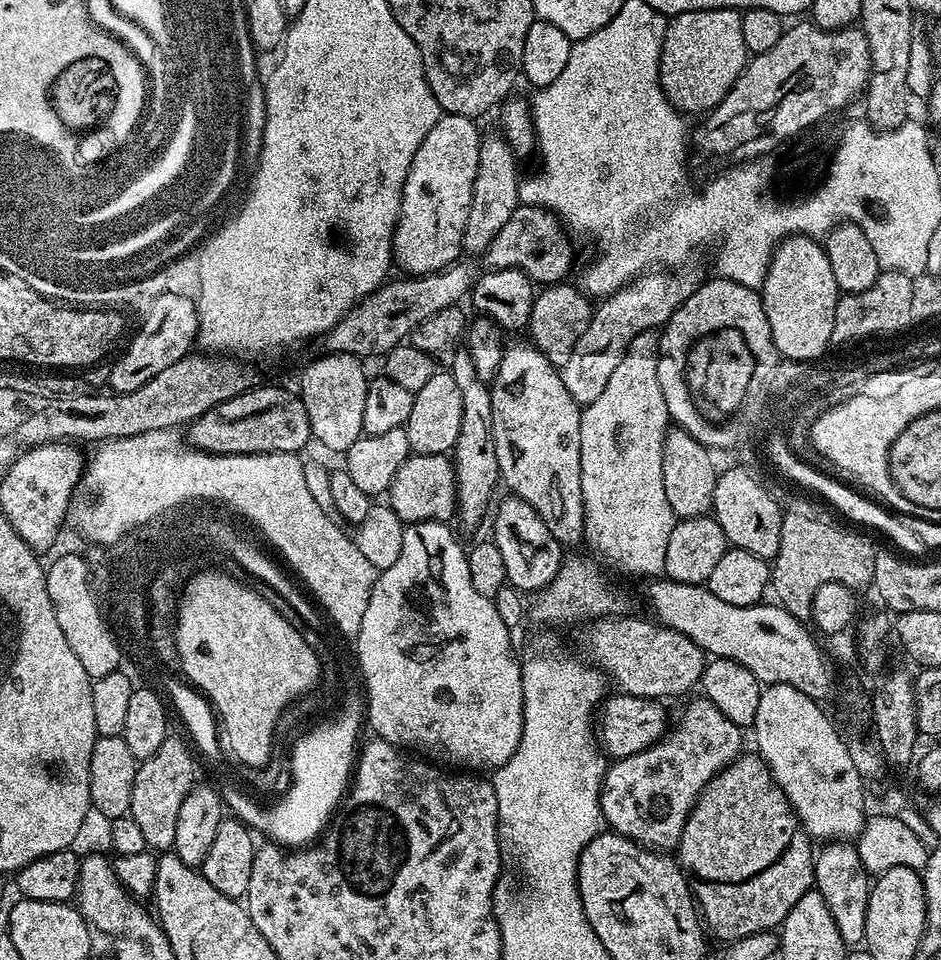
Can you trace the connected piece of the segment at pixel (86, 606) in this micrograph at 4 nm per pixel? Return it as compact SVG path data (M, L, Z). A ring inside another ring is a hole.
M64 552L46 568L46 590L50 594L50 602L54 604L54 614L58 618L58 626L62 626L62 635L70 642L70 650L82 662L86 674L93 680L117 671L122 655L119 642L113 629L104 621L100 613L100 604L88 585L88 564L76 552Z

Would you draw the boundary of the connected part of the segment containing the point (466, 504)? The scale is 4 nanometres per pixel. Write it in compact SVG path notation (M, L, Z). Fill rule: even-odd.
M467 350L453 352L450 363L454 382L458 382L458 390L462 390L462 430L458 430L454 449L454 467L458 477L456 516L466 527L472 528L484 515L489 515L492 491L500 480L498 450L494 450L492 429L492 389L474 370L474 362Z

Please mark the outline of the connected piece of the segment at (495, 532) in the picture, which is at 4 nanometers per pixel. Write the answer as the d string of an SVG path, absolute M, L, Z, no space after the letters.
M508 494L505 497L500 505L499 503L495 505L494 515L491 517L493 520L490 540L502 554L507 583L524 594L539 593L551 584L562 567L562 559L560 560L562 545L552 537L549 521L540 516L538 510L534 510L534 506L530 506L519 496Z

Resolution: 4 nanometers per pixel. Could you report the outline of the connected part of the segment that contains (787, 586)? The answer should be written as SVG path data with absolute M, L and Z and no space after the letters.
M800 512L784 516L778 554L770 561L770 588L773 593L776 591L780 607L794 614L794 618L807 621L811 617L814 594L826 582L845 584L853 590L871 585L874 547L866 537L845 527Z

